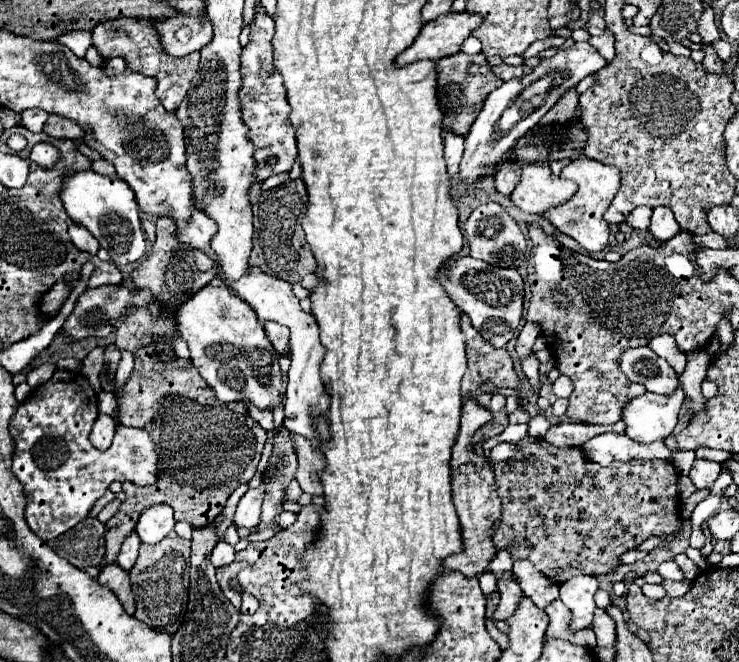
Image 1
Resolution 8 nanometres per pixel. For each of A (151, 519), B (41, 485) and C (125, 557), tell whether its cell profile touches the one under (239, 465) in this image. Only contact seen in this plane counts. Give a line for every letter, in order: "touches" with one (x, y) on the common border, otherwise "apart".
A: touches (154, 505)
B: touches (154, 448)
C: touches (121, 546)

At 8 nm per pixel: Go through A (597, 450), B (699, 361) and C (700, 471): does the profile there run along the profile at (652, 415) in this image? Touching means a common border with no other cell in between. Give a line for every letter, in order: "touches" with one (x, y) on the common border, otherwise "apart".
A: touches (641, 443)
B: touches (683, 390)
C: apart

